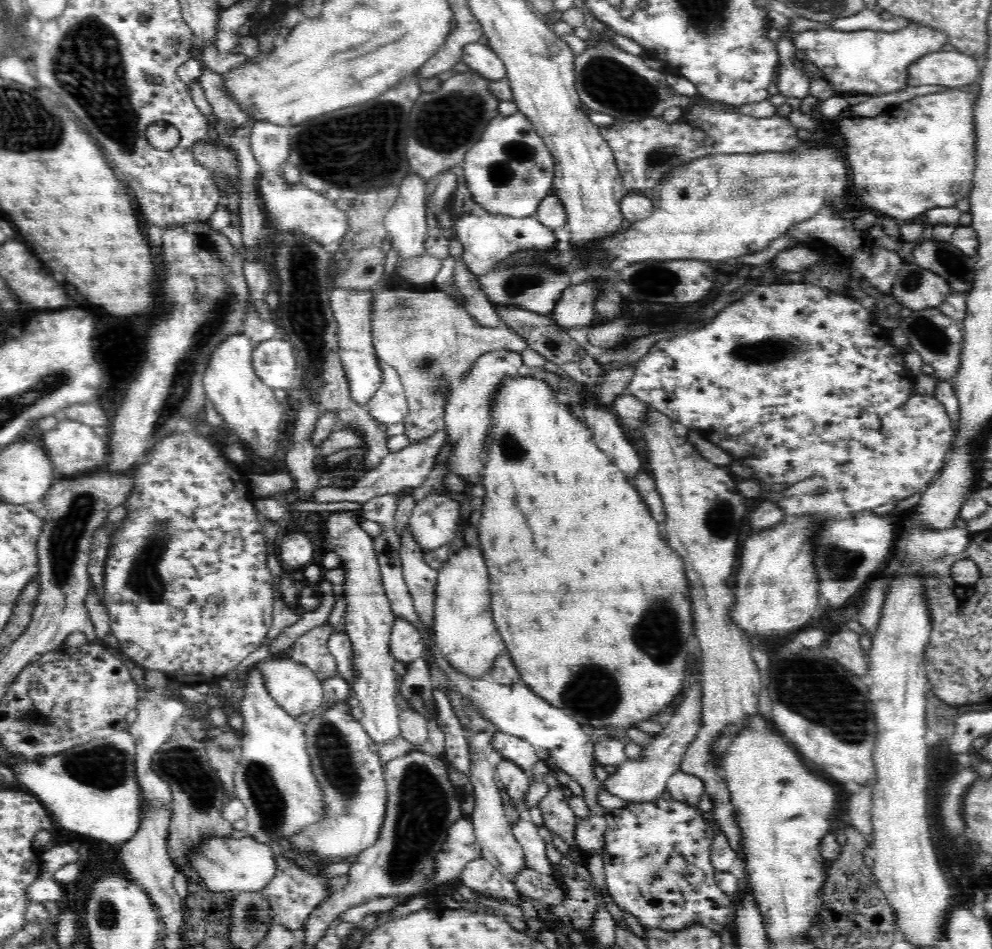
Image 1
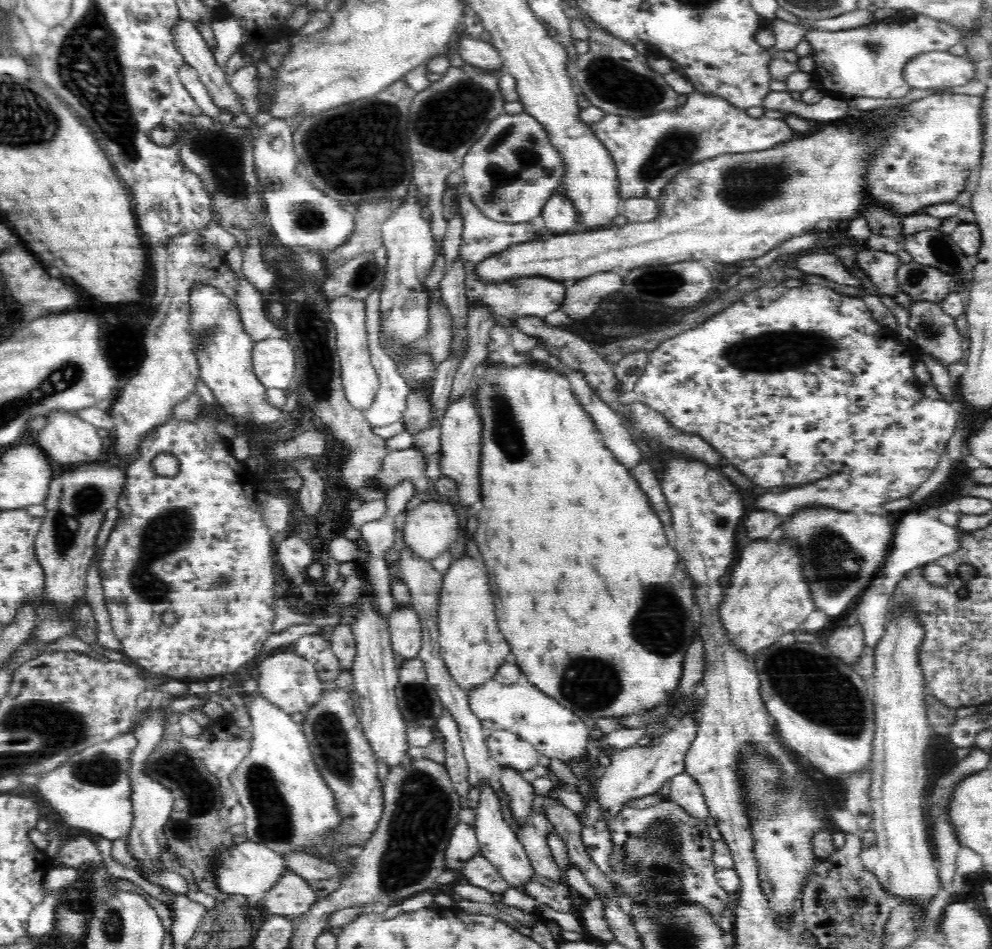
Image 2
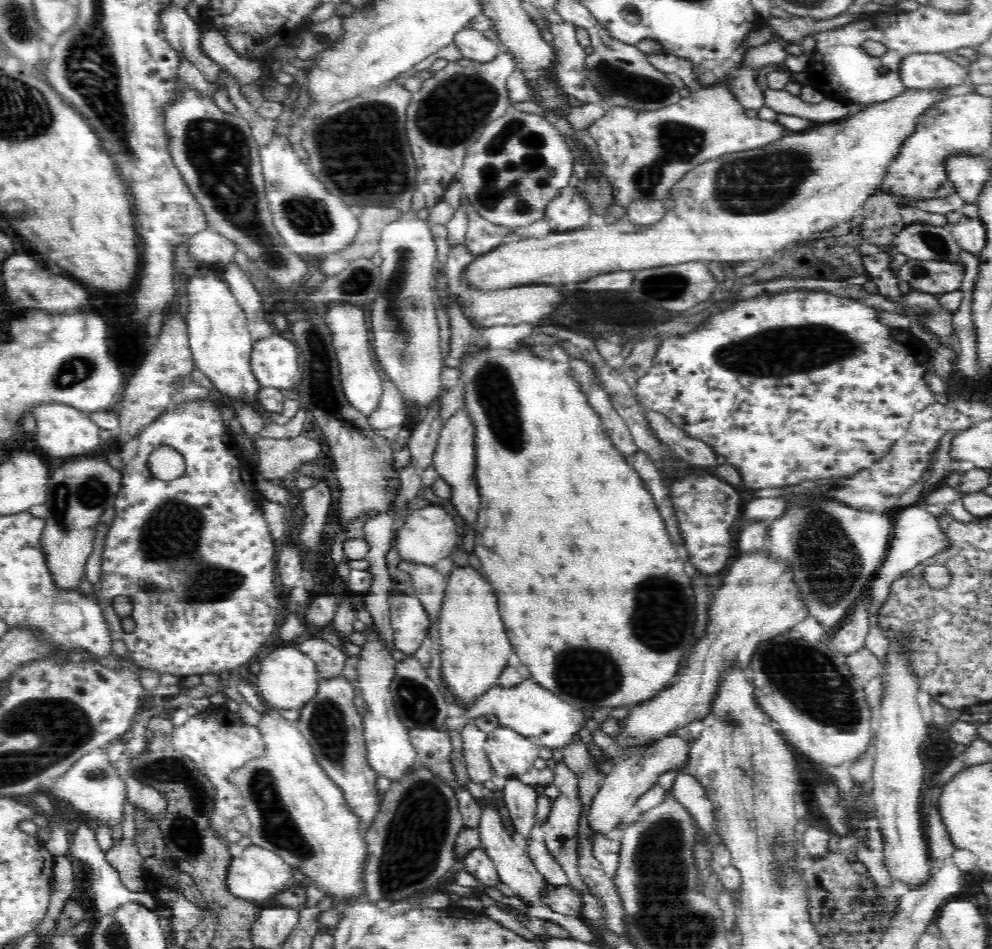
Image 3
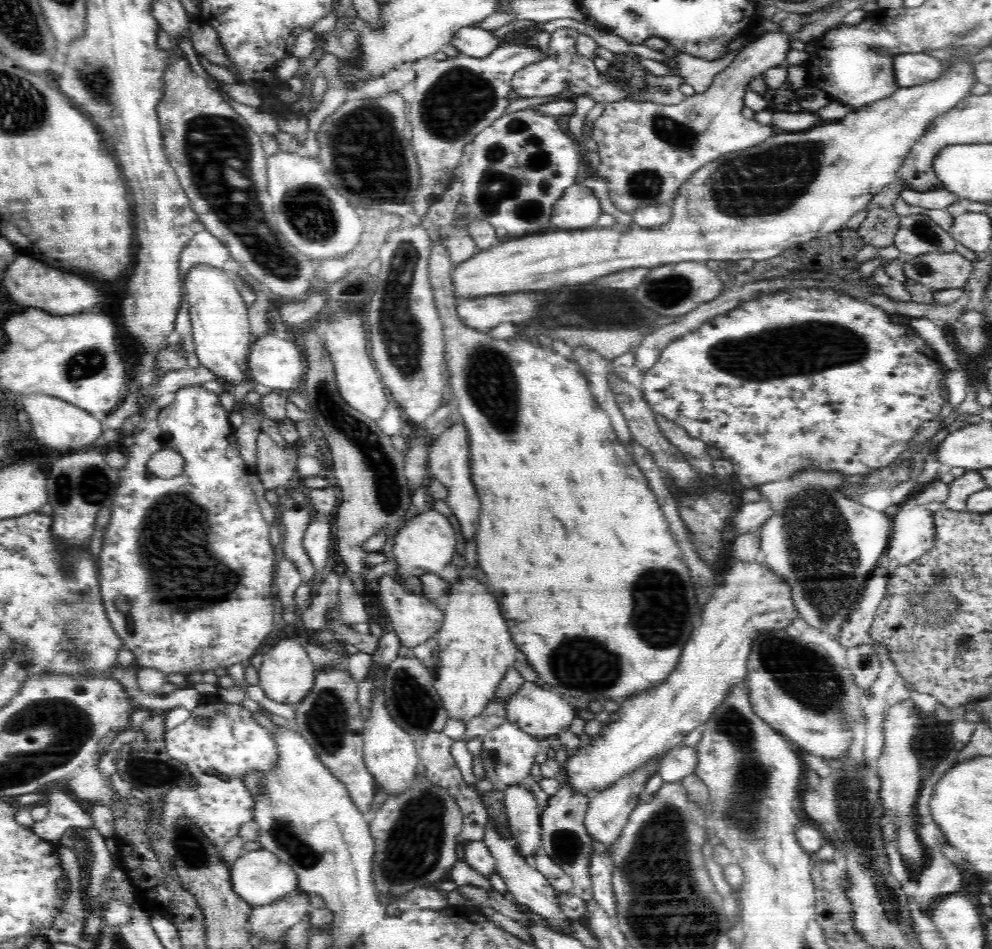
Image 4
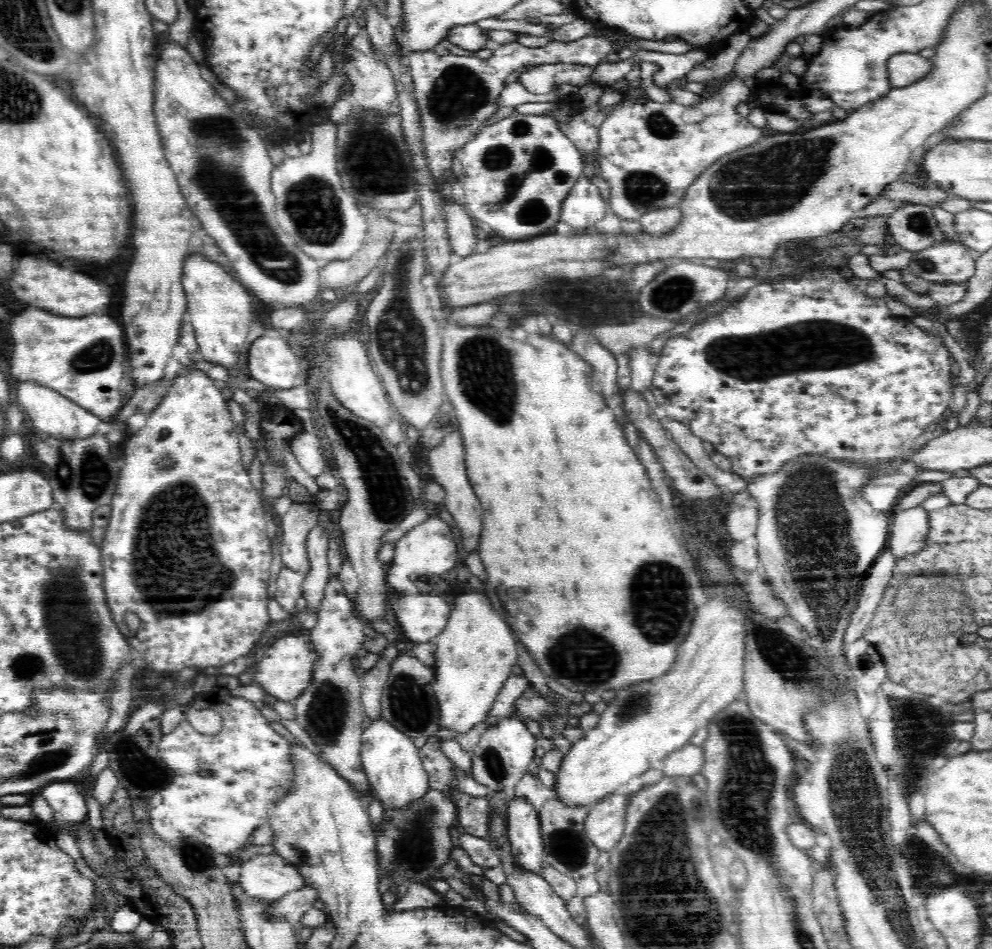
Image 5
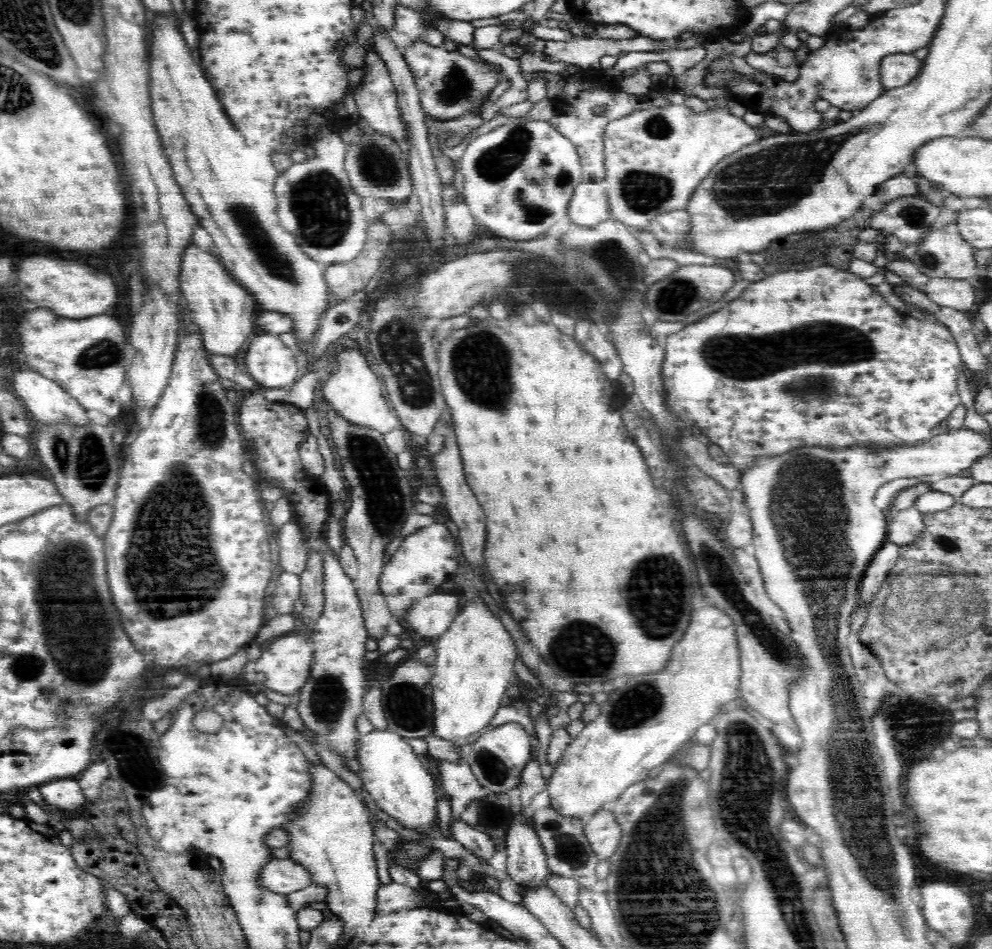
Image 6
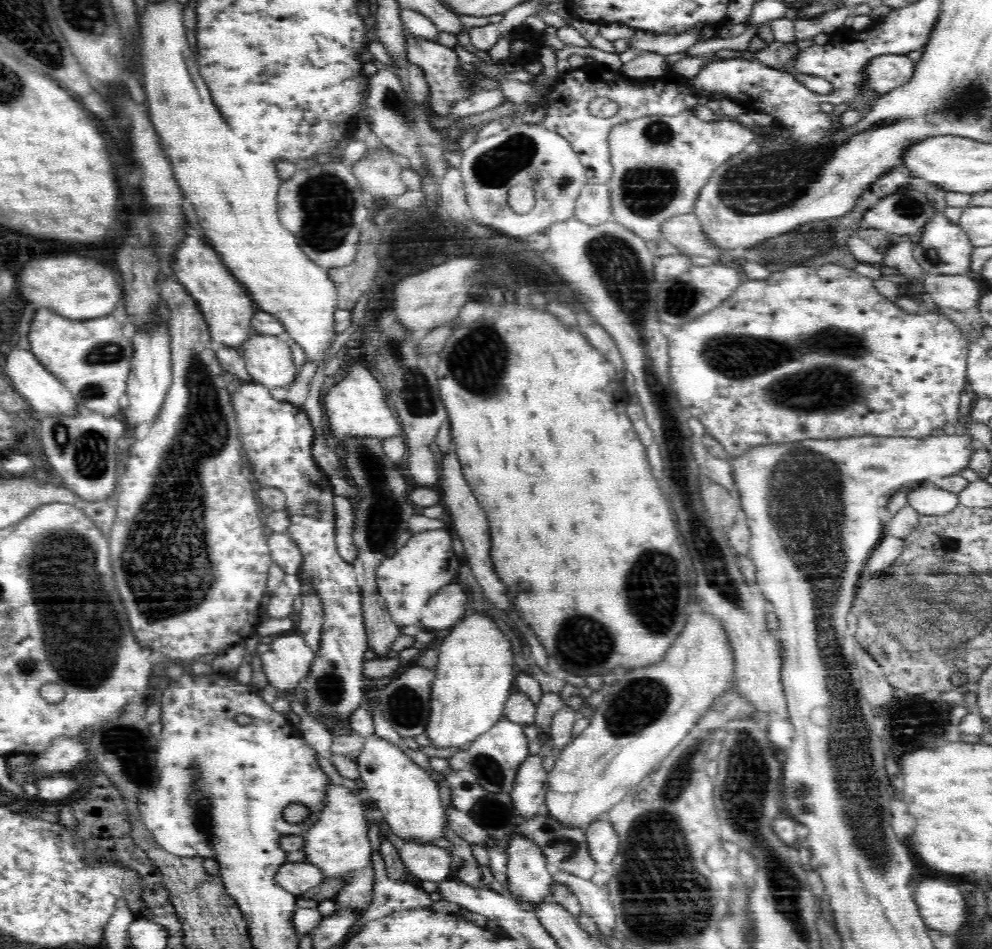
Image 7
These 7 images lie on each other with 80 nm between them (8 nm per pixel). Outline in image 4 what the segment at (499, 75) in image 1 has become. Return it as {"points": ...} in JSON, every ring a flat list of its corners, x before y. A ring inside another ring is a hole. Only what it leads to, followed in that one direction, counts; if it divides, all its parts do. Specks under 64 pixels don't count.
{"points":[[474,24,456,33,450,43,468,56,484,58,501,44,501,40,494,37,491,31]]}

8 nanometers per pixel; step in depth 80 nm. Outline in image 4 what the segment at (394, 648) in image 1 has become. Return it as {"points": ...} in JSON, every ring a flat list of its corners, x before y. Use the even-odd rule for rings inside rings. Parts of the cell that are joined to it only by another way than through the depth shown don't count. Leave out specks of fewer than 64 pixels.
{"points":[[390,572,380,576,377,584,376,594,380,596,382,606,402,645,414,648,436,636,443,620,443,610,440,610,436,601,424,597,424,594,411,593,394,581,394,577]]}

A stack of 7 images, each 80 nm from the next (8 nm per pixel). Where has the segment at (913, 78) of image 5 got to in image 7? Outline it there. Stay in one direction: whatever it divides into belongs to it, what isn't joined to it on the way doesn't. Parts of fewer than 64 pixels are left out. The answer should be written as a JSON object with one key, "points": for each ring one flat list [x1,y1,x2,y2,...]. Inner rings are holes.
{"points":[[893,54,874,58,868,64,869,86,876,90,876,98,888,94,908,83,916,69,914,63,907,55]]}

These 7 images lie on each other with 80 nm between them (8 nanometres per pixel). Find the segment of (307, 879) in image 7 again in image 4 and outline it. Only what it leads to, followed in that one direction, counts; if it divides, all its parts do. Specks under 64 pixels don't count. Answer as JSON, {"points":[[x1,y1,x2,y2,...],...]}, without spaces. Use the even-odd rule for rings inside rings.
{"points":[[259,849,242,852,234,862,230,870,231,885,236,894,244,901,252,905,267,905,286,897,298,890,299,881,294,869,282,862,277,855,269,850]]}

